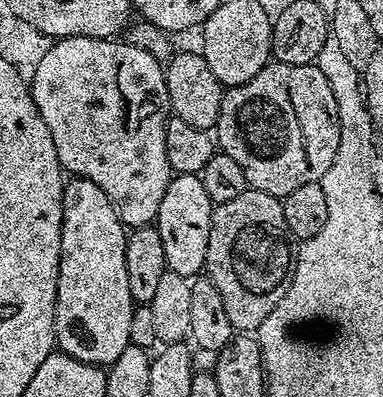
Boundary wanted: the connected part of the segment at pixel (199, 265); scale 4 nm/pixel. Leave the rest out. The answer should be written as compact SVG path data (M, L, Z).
M172 175L169 186L165 186L165 198L161 198L161 210L157 210L153 226L161 234L167 270L173 274L195 278L206 269L212 207L209 194L205 194L202 175Z

